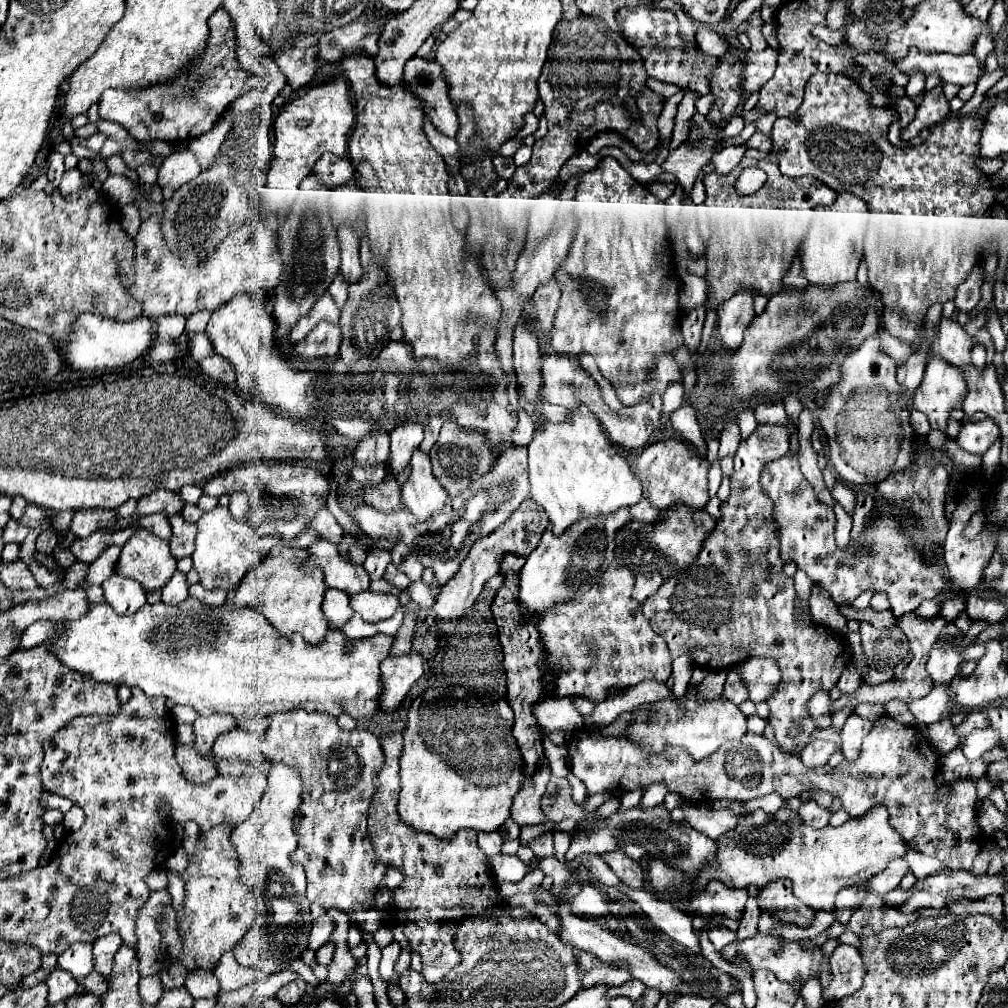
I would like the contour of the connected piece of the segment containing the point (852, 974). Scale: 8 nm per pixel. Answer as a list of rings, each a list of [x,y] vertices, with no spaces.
[[[841,944],[831,954],[831,982],[823,990],[823,1000],[841,1000],[853,994],[863,982],[863,964],[861,954],[855,946]]]

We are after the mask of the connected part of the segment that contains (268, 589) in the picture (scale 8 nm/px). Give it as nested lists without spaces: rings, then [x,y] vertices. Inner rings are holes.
[[[277,544],[271,548],[267,558],[255,566],[239,584],[233,596],[233,604],[237,606],[251,606],[275,626],[275,630],[283,636],[299,632],[307,642],[319,644],[325,632],[329,630],[329,622],[323,616],[321,602],[323,594],[327,590],[327,584],[323,580],[323,572],[319,568],[315,570],[303,570],[303,562],[309,558],[307,548],[295,548],[287,544]]]

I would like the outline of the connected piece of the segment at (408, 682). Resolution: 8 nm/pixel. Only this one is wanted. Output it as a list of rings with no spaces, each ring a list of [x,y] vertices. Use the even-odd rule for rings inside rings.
[[[417,652],[389,656],[381,662],[381,678],[383,678],[383,698],[381,710],[393,712],[407,696],[411,686],[423,676],[423,658]]]

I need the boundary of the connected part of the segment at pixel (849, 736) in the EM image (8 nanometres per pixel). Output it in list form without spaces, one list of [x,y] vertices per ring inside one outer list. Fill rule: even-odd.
[[[851,714],[841,730],[841,750],[847,760],[855,760],[861,752],[863,738],[871,732],[871,720],[863,720],[857,714]]]

